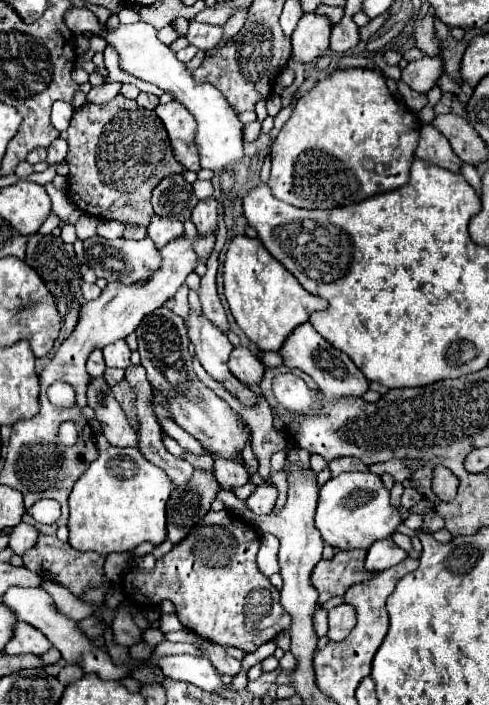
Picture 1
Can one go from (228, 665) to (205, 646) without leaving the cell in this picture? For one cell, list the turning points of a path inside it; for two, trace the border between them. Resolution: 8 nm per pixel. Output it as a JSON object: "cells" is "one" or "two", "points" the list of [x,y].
{"cells":"one","points":[[216,658]]}

